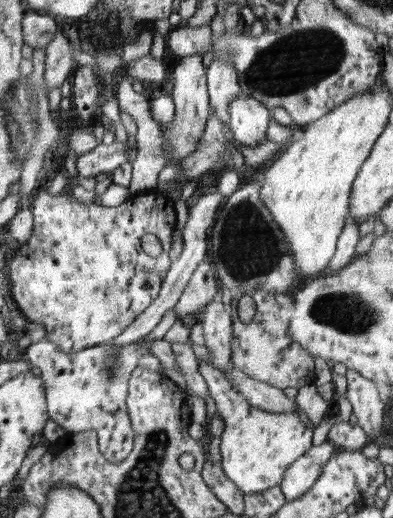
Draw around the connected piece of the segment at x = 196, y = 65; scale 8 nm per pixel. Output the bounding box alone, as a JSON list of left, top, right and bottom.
[165,53,212,163]

